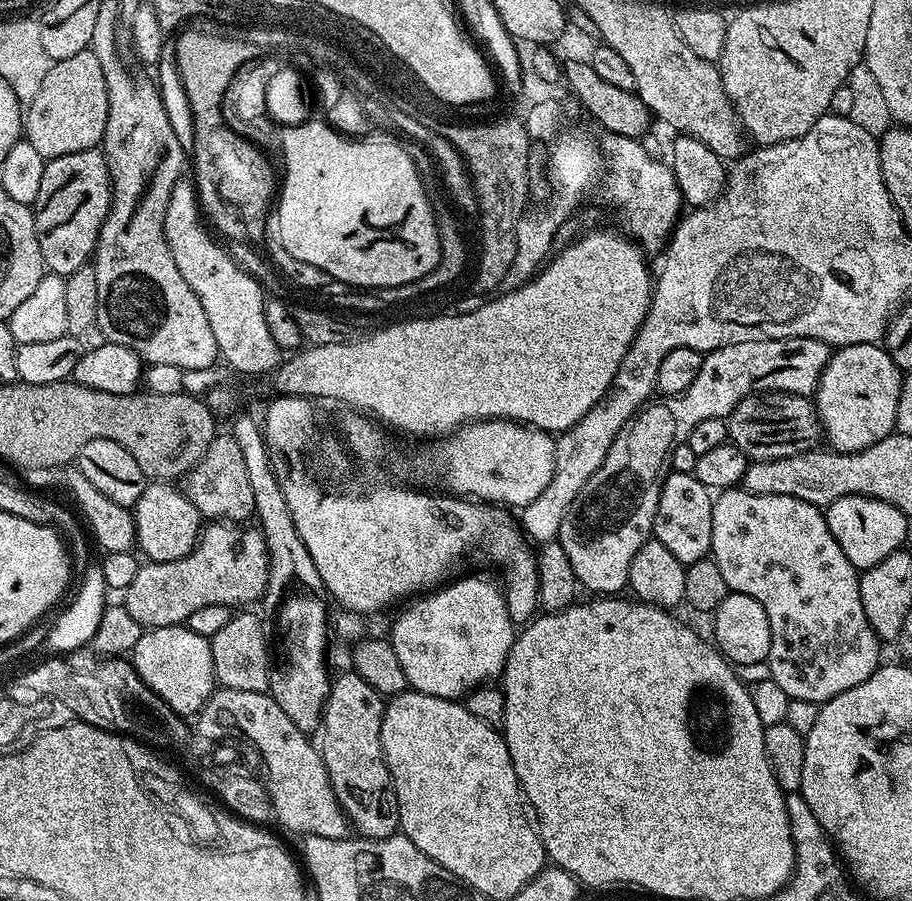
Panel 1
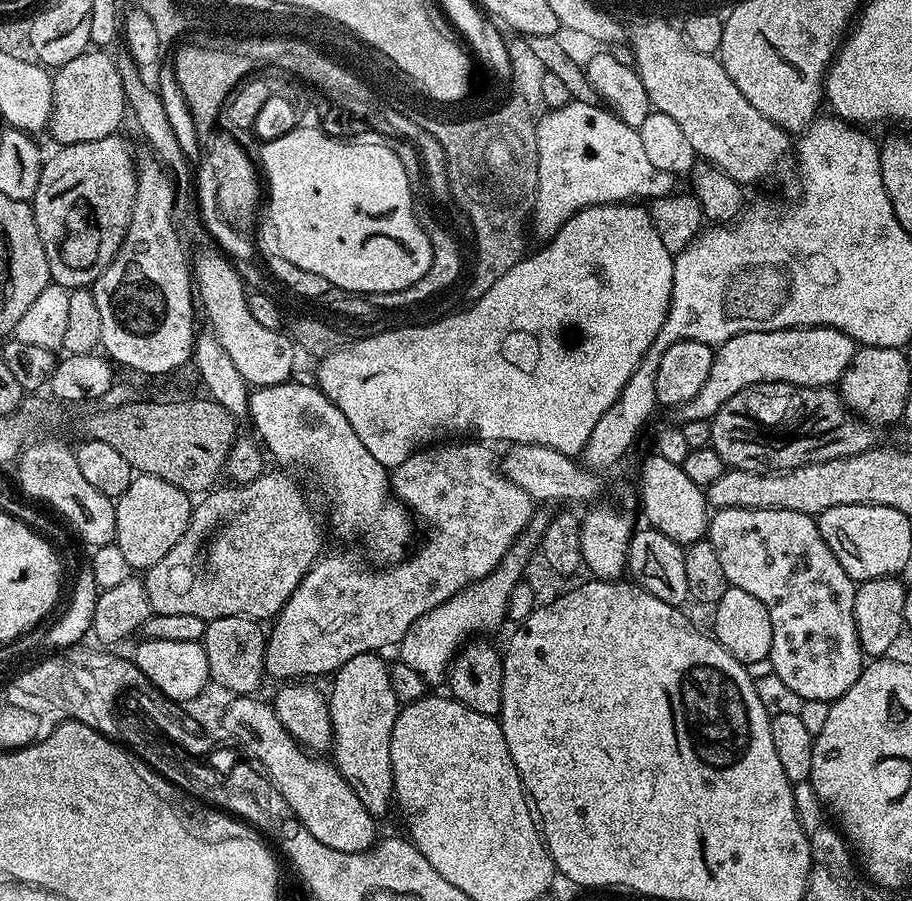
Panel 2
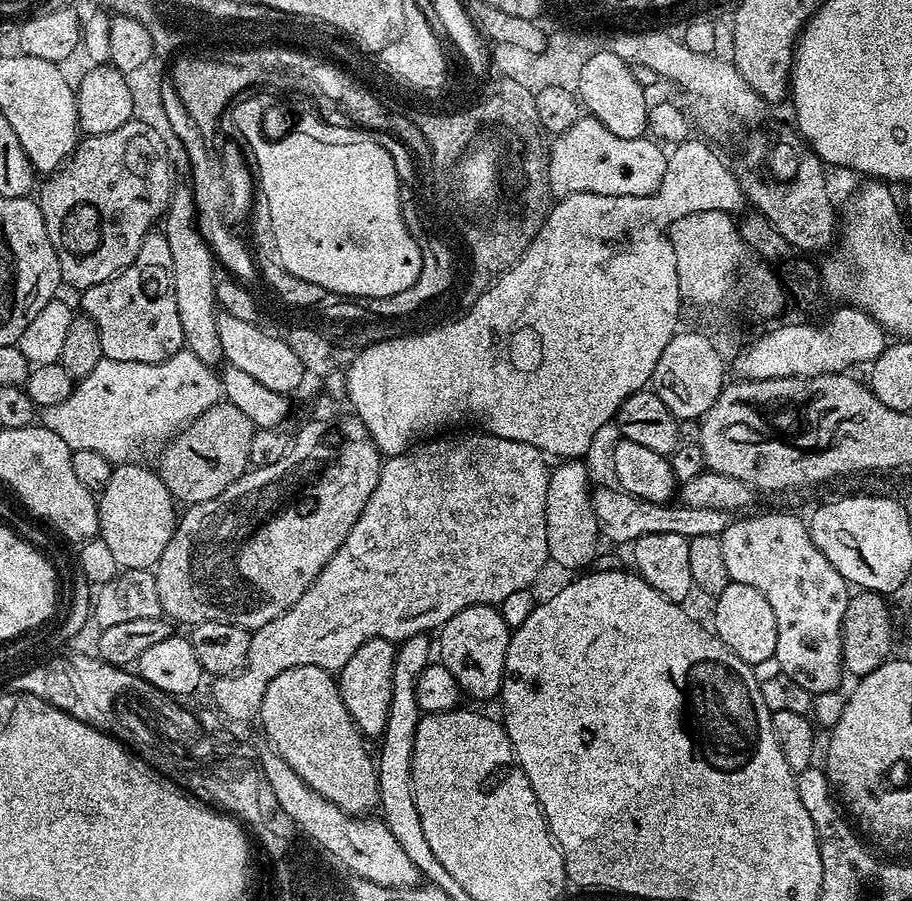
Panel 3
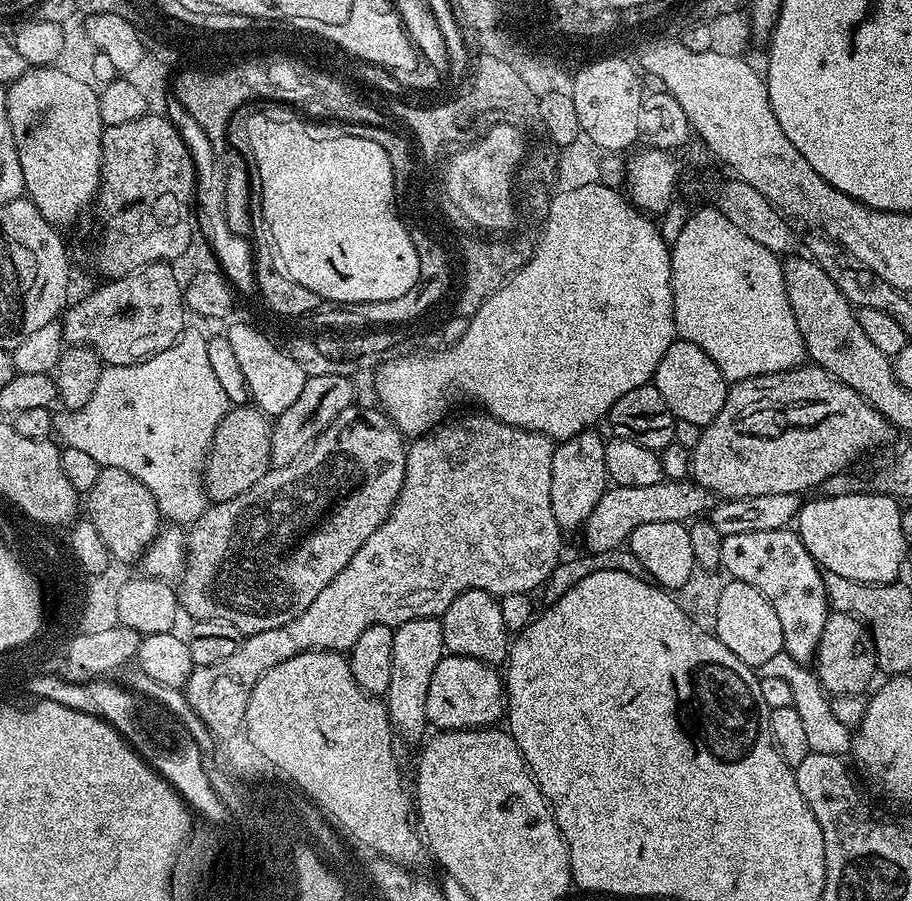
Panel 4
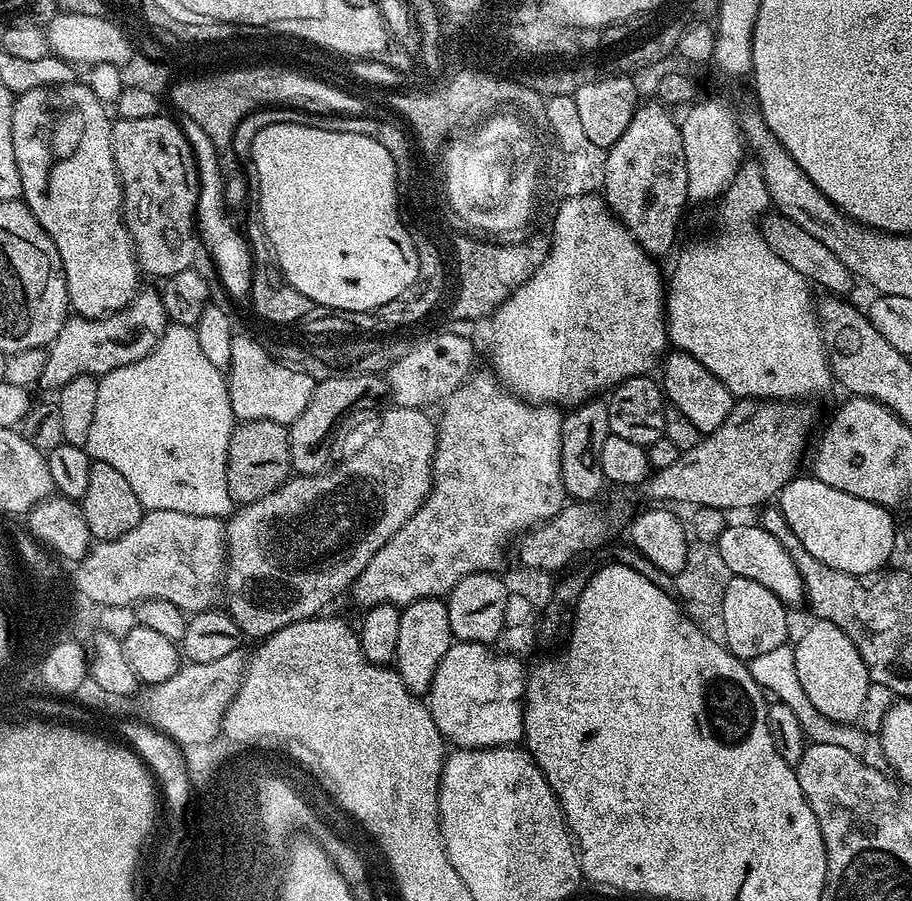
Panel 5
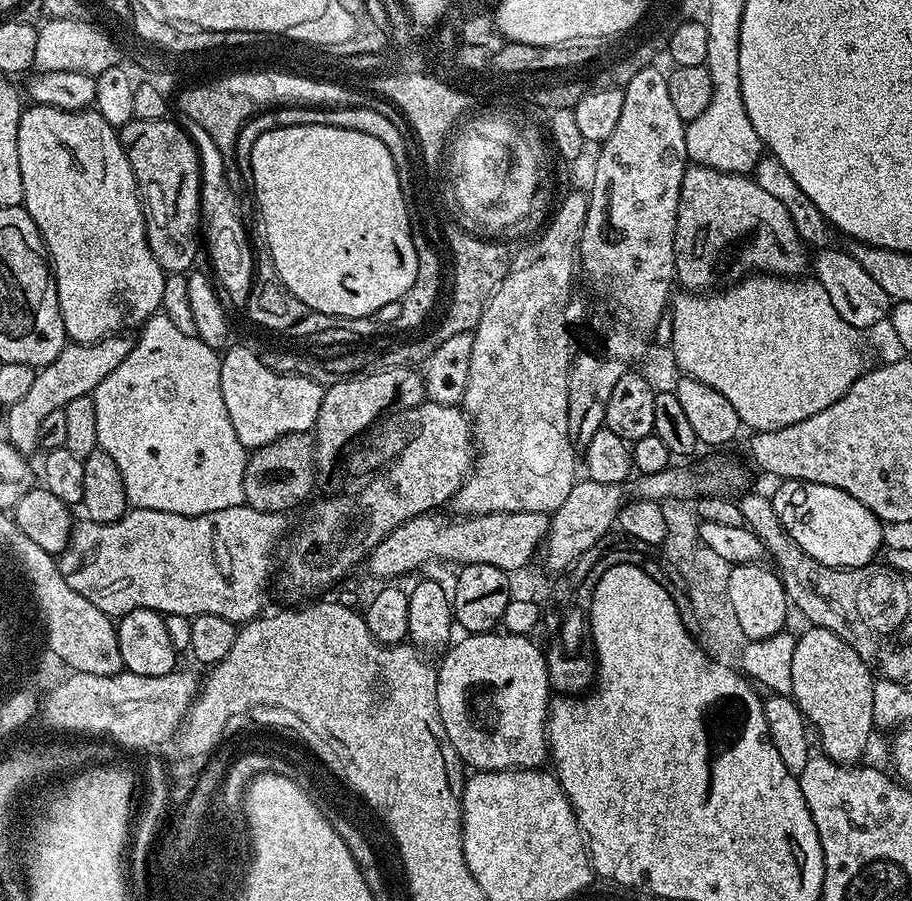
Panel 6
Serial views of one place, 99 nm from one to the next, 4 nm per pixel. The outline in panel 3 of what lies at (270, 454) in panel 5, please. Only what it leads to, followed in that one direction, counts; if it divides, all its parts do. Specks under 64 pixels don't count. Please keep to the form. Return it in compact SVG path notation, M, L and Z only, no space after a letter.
M221 402L210 406L198 419L190 421L185 428L180 429L159 449L160 465L158 471L162 482L166 482L166 490L170 490L173 500L184 506L210 502L210 498L218 498L226 486L230 486L238 478L242 478L250 468L250 442L254 438L256 428L238 410L238 406Z

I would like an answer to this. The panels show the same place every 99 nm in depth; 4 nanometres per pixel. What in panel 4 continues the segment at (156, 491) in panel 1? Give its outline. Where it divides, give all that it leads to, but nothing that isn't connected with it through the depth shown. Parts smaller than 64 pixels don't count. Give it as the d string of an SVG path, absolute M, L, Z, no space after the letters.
M101 468L94 486L90 486L86 494L86 508L87 504L87 519L92 521L94 530L98 530L102 542L106 542L106 550L113 561L139 561L162 530L162 517L154 494L150 494L134 474L126 474L126 470Z

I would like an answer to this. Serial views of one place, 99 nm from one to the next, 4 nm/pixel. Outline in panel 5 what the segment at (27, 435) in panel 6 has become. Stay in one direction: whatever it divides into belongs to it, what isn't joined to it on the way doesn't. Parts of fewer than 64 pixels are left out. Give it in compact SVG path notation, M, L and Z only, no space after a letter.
M137 291L134 299L126 307L111 312L109 316L99 316L97 320L88 320L85 316L69 315L62 330L52 339L47 349L46 370L42 370L39 387L59 390L79 376L105 376L110 370L138 362L154 350L162 338L170 321L164 309L164 299L159 291Z

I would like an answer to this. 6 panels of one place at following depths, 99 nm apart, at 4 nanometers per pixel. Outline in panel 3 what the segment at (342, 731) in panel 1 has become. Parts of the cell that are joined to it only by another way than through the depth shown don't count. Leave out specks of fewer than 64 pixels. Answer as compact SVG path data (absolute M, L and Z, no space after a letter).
M370 638L370 642L362 642L362 646L358 646L354 654L350 654L350 662L346 662L346 666L339 670L340 697L360 735L365 738L380 738L384 734L387 712L390 710L396 651L397 645L393 641Z

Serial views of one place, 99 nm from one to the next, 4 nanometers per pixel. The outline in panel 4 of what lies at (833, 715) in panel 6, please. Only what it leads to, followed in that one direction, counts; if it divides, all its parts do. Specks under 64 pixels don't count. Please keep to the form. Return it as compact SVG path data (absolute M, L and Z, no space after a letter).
M829 611L826 630L822 630L822 638L814 657L814 671L824 691L833 697L867 693L873 687L872 675L877 675L878 672L870 629L856 616Z

